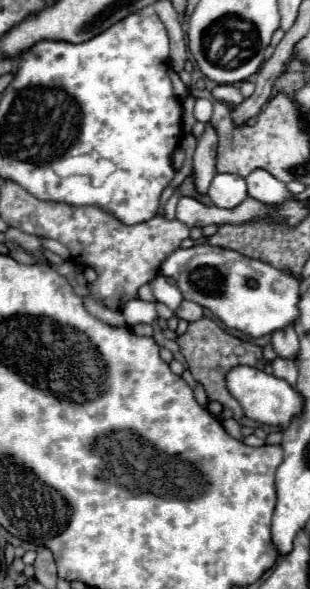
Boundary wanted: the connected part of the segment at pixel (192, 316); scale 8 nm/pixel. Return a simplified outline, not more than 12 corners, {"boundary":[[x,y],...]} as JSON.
{"boundary":[[182,300],[176,316],[188,322],[200,320],[204,308],[196,302]]}

